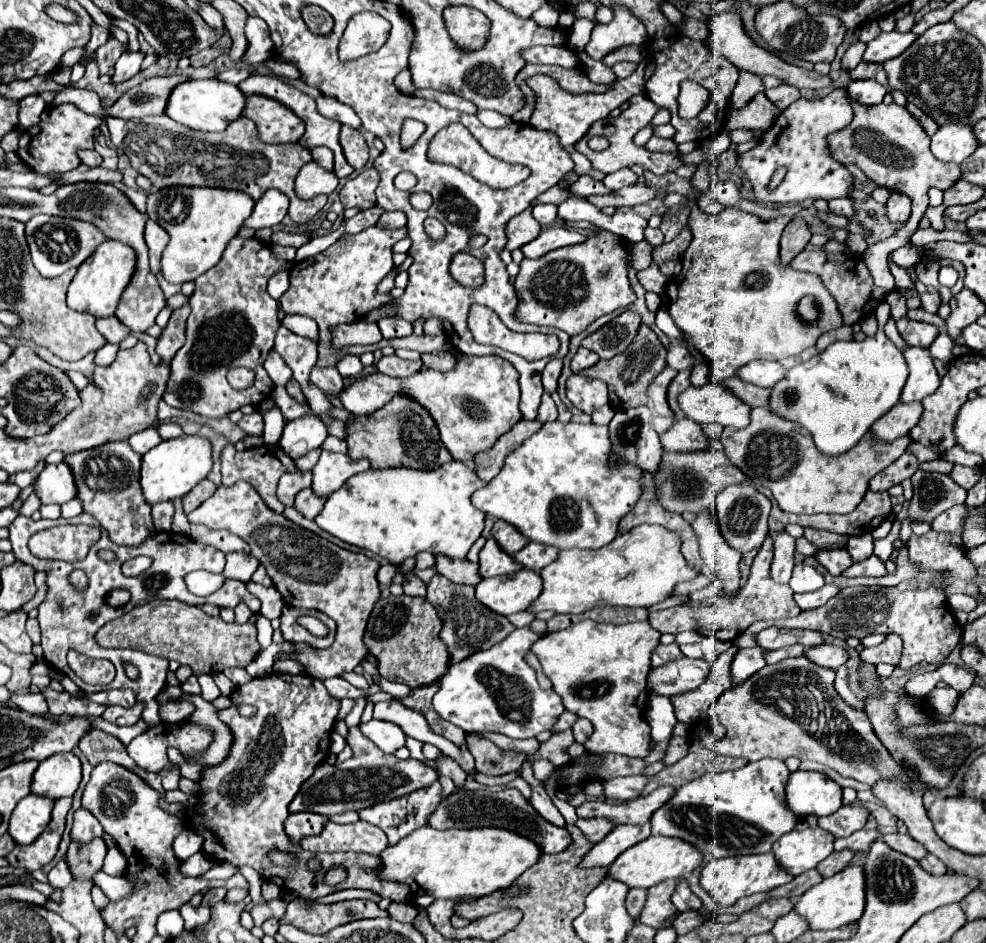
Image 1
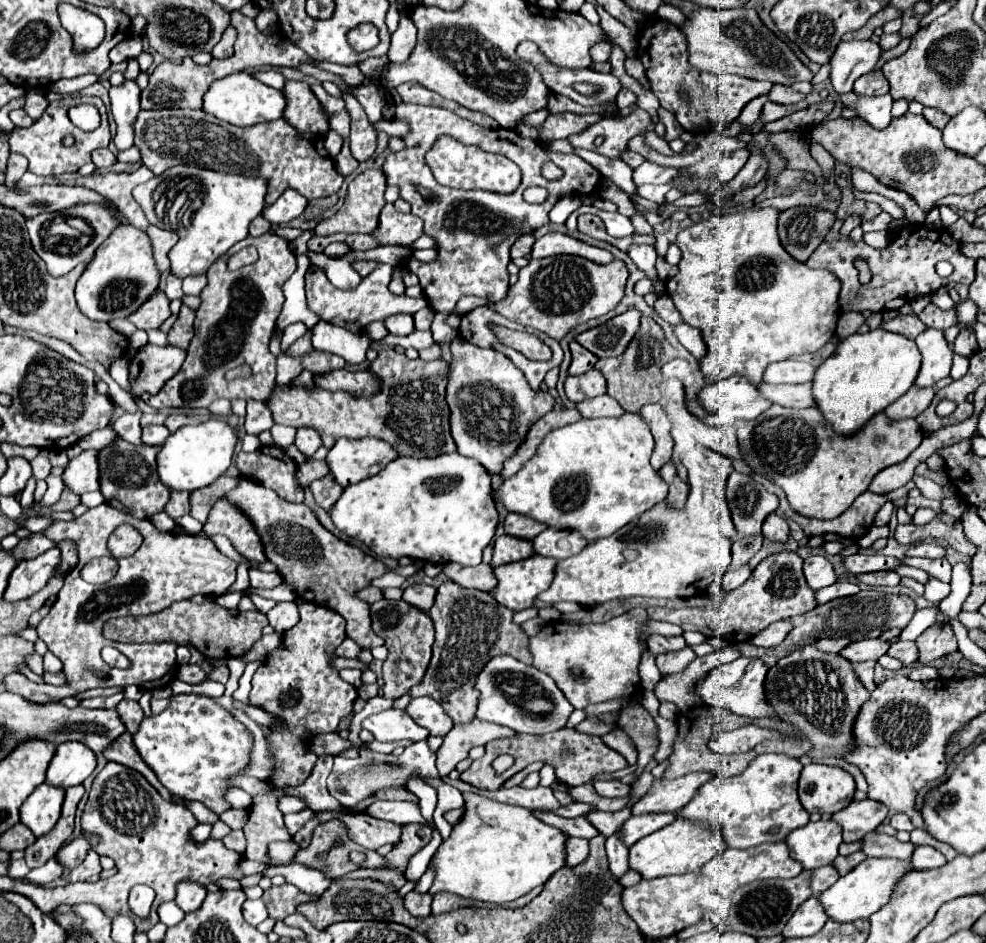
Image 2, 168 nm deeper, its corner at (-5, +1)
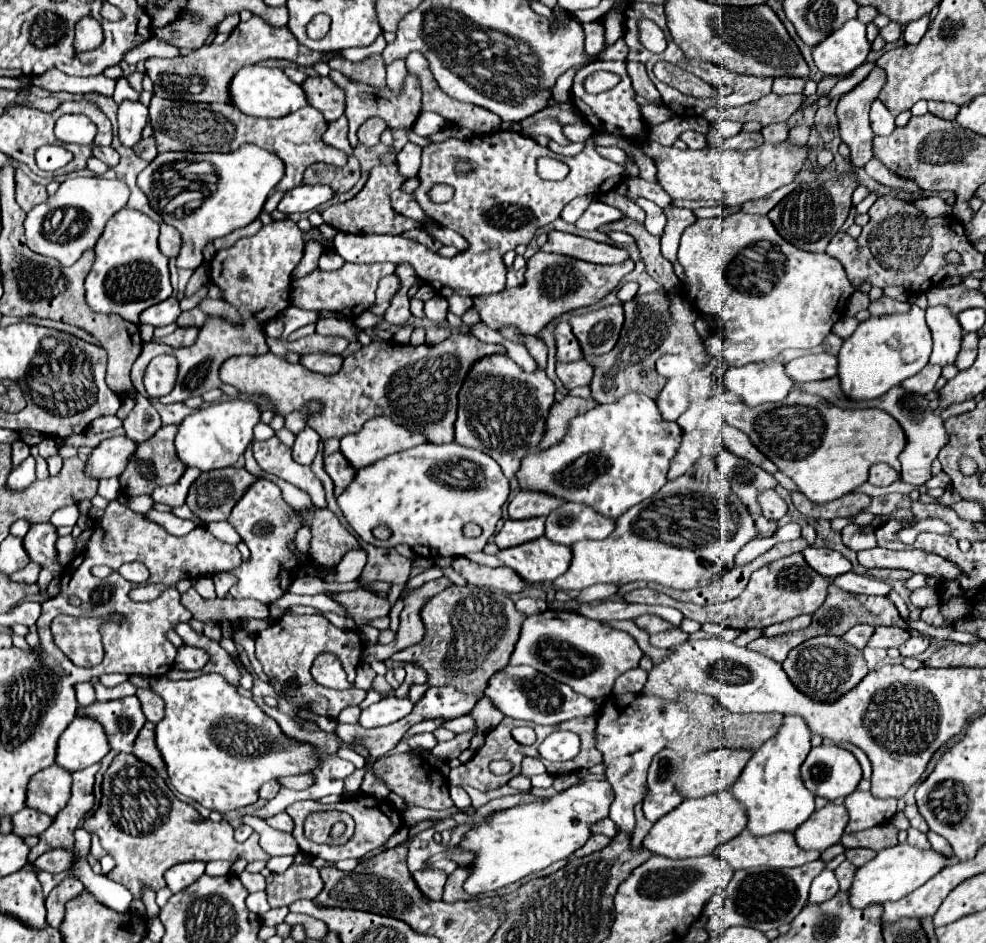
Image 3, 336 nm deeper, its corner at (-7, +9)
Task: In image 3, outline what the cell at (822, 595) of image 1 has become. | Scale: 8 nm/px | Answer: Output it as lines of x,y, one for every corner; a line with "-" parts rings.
853,571
835,577
833,583
837,587
843,587
845,591
859,593
859,595
889,595
889,591
891,591
891,587
885,581
863,577
863,575
857,575

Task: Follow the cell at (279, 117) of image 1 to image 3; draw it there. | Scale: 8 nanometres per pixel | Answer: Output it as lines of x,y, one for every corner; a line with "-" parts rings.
309,77
303,83
309,105
319,109
325,119
335,121
345,111
345,91
331,77

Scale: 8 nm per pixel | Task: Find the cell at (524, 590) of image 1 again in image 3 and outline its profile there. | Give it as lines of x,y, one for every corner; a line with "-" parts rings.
539,537
533,539
529,543
521,543
517,547
509,547
509,549
501,549
497,555
487,555
487,553
471,553
467,555
467,559
479,563
479,565
487,565
487,567
511,567
515,569
523,579
527,579
527,583
547,583
557,579
559,575
563,575
569,569
571,563
571,547
567,545
559,545
547,537

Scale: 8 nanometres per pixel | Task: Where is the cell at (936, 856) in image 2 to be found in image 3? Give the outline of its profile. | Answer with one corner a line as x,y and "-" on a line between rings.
909,827
909,829
907,829
907,835
909,835
909,837
907,837
907,843
909,843
909,845
919,847
919,849
927,849
927,847
931,847
929,841
927,841
927,835
925,835
925,833
921,833
921,831

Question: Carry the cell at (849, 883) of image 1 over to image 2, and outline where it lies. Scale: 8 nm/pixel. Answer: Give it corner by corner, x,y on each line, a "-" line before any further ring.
865,859
853,871
849,871
843,877
839,877
839,881
835,885
831,885
827,891
817,895
817,899
823,905
827,917
837,921
837,923
867,919
867,917
871,917
875,911
879,911
889,901
893,885
909,869
911,869
909,861
899,861
899,859

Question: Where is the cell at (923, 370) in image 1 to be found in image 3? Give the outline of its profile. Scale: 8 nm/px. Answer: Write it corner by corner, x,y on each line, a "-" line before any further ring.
935,305
927,309
927,325
933,333
933,353
929,363
951,365
961,349
963,329
955,313
945,305

